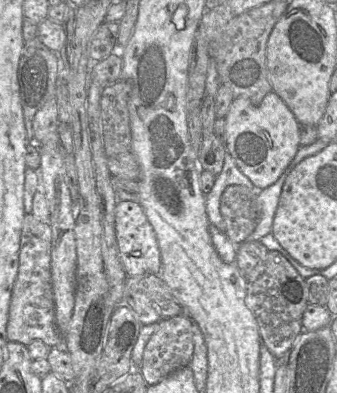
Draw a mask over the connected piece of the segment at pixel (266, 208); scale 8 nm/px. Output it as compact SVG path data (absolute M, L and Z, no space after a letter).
M285 170L274 184L266 189L263 189L262 192L258 194L257 202L261 212L261 220L246 241L259 241L264 236L272 233L272 225L278 208L282 189L290 173L291 171Z

